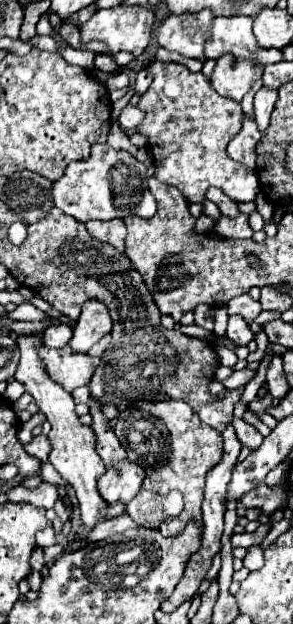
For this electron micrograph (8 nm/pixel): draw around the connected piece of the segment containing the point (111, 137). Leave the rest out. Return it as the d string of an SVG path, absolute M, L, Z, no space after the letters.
M118 121L112 123L106 142L115 149L128 151L133 156L138 151L138 148L131 144L129 136L120 127Z

